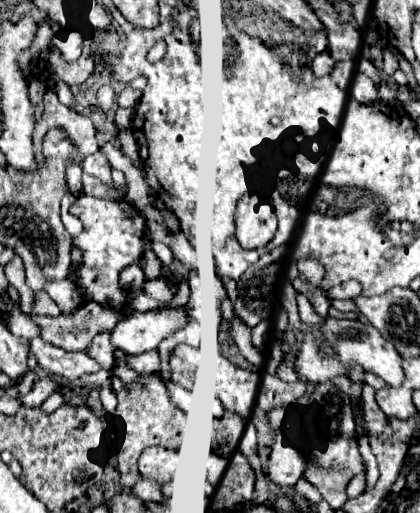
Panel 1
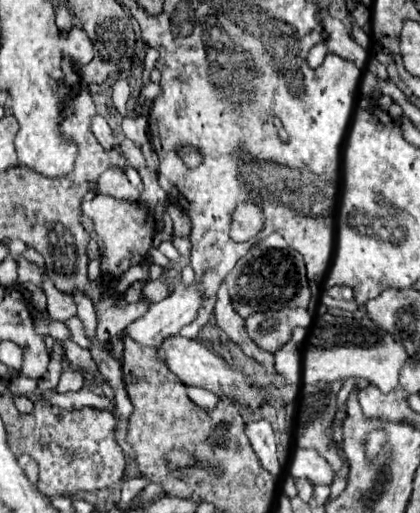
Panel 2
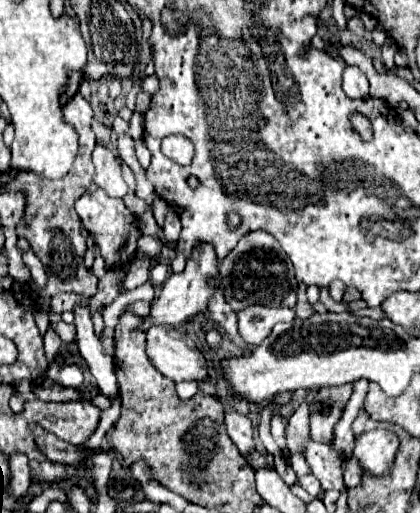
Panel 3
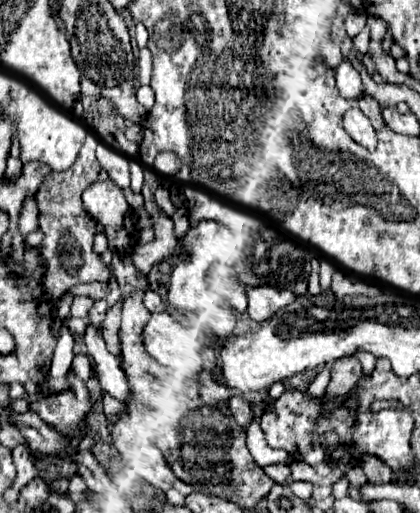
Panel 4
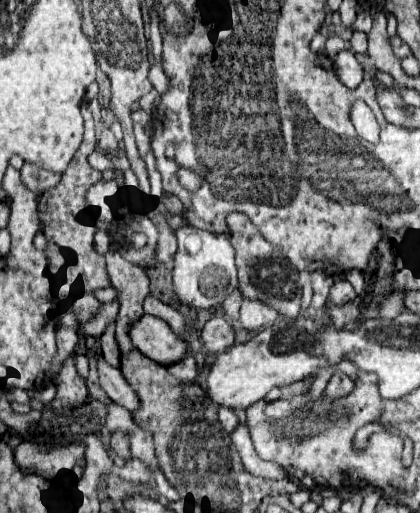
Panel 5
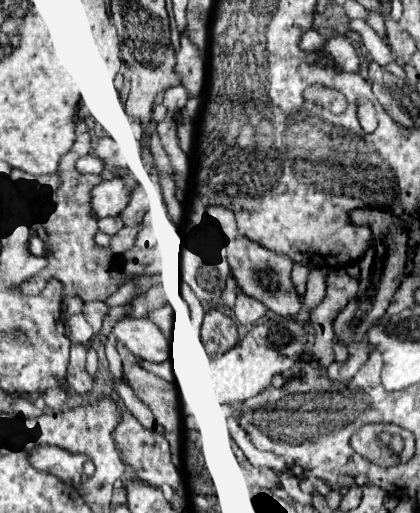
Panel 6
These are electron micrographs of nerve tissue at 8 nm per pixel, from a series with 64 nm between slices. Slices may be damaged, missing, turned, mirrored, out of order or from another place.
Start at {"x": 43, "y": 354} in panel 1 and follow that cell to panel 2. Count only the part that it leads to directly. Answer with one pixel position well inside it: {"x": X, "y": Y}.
{"x": 79, "y": 356}

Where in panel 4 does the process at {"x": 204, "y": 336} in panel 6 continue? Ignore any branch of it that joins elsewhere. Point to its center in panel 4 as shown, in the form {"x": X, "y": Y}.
{"x": 222, "y": 320}

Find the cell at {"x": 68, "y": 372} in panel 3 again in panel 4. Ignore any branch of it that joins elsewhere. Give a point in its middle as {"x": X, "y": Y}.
{"x": 81, "y": 366}

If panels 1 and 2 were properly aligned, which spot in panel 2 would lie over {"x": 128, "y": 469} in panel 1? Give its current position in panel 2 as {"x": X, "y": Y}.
{"x": 148, "y": 469}

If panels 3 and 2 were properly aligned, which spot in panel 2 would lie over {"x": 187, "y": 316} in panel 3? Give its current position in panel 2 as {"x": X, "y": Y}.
{"x": 197, "y": 318}

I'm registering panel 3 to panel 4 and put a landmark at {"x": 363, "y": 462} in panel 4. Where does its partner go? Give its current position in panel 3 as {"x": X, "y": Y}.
{"x": 353, "y": 480}

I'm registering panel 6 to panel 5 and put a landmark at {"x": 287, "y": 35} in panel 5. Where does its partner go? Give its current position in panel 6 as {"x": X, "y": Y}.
{"x": 281, "y": 29}

